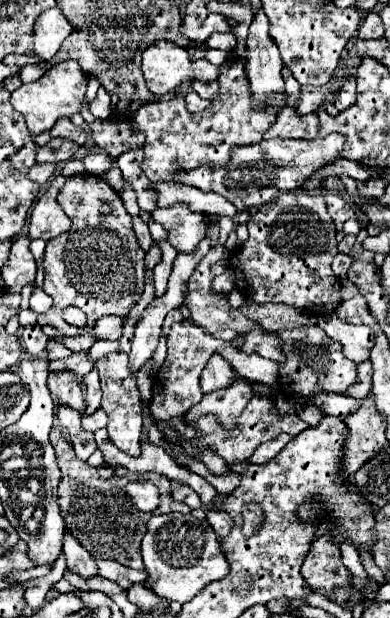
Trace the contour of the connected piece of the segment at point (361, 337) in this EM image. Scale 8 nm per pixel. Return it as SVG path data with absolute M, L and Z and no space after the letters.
M323 315L317 319L317 325L329 335L329 339L341 343L343 355L357 365L369 359L369 351L373 347L373 335L363 325L351 325L333 315Z

